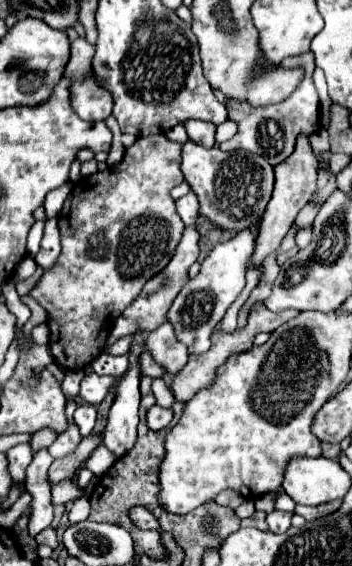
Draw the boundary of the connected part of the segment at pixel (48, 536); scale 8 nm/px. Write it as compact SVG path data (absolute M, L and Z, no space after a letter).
M46 528L44 532L40 532L36 538L34 538L38 544L46 544L50 548L56 548L58 546L58 540L56 540L56 530L54 528Z

